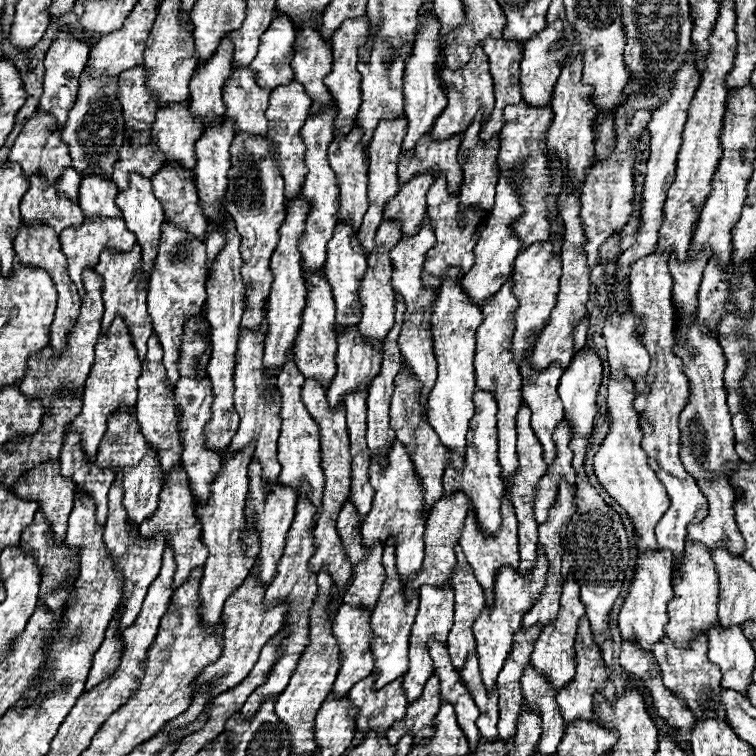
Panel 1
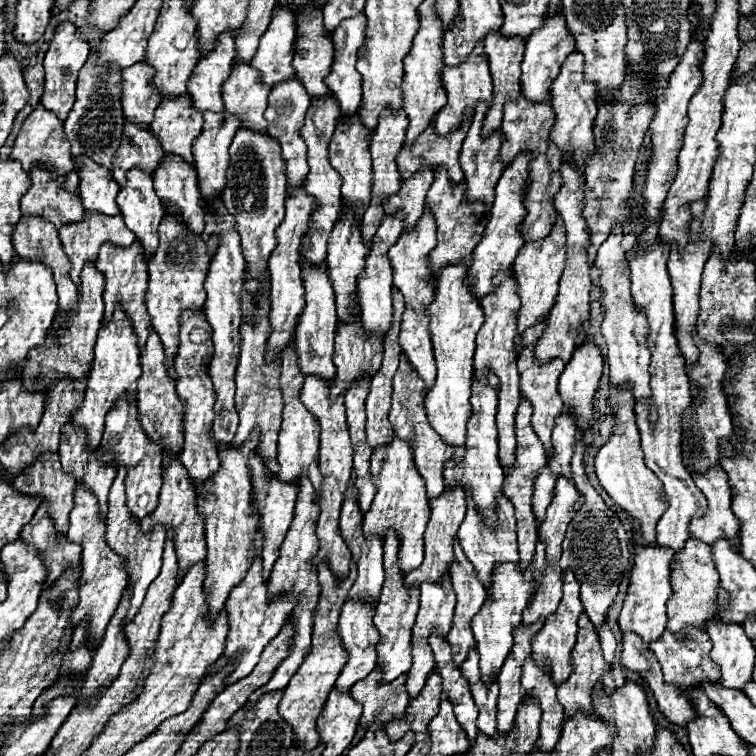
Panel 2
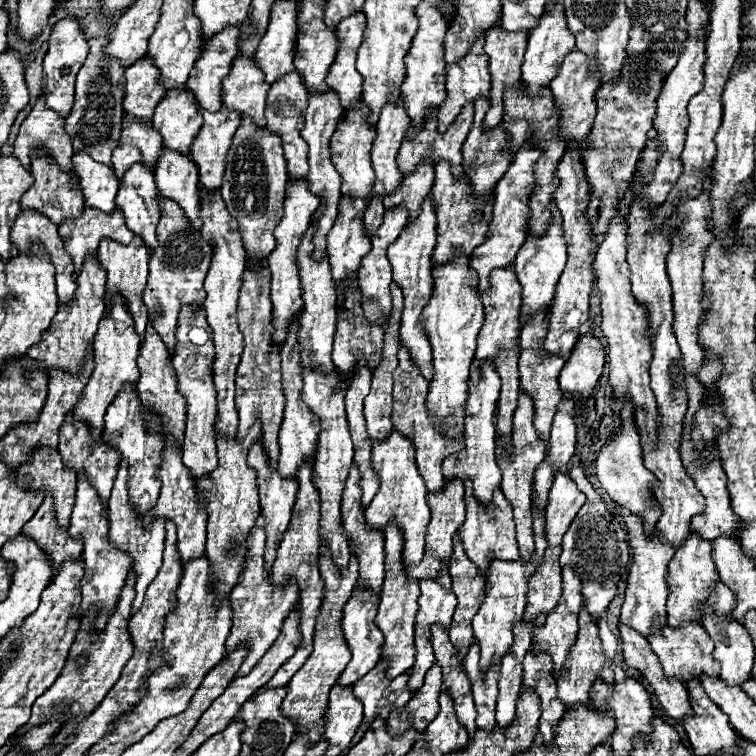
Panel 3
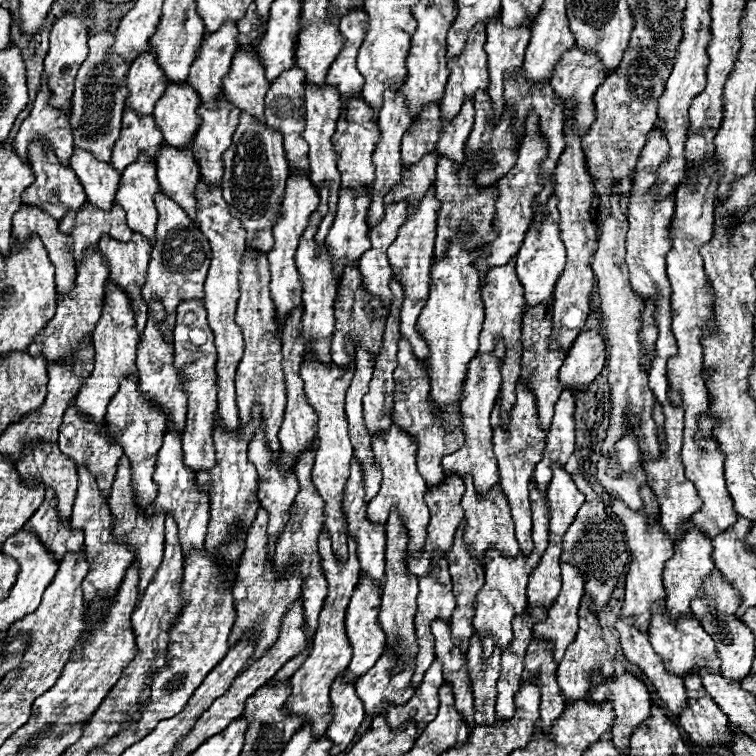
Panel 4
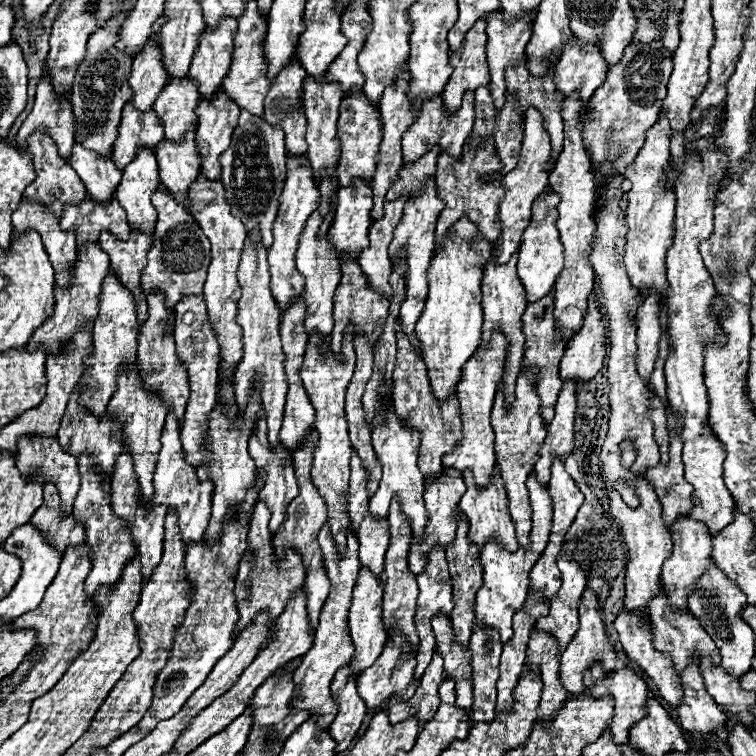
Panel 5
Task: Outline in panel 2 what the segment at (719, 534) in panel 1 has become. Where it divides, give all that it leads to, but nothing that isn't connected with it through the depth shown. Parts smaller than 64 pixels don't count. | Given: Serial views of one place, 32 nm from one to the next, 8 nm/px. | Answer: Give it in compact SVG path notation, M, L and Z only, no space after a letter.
M708 468L704 474L692 474L696 486L708 500L708 510L702 518L690 522L690 536L708 544L714 544L718 538L728 538L740 546L738 518L730 508L732 492L728 488L728 478L720 476L722 472L720 468Z

